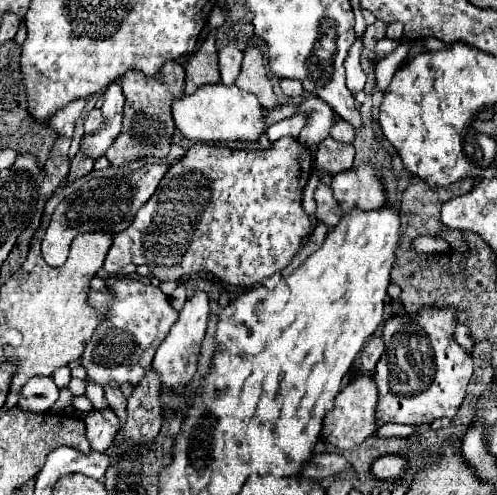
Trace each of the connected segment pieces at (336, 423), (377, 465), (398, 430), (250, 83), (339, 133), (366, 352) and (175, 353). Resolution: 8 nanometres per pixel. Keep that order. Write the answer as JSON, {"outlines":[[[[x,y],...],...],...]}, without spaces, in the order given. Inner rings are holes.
{"outlines":[[[[371,373],[357,375],[345,389],[339,391],[335,397],[335,407],[327,413],[323,421],[323,433],[329,443],[333,443],[339,449],[351,449],[359,445],[363,439],[371,437],[377,429],[377,403],[379,403],[379,391],[375,377]]],[[[385,455],[373,463],[373,475],[377,479],[397,479],[405,471],[405,459],[399,455]]],[[[385,423],[379,427],[379,433],[383,433],[383,429],[385,429],[385,433],[395,433],[397,437],[409,437],[415,433],[415,427],[405,427],[405,425],[387,425]]],[[[249,47],[243,51],[243,63],[241,63],[241,71],[239,77],[235,81],[235,85],[247,93],[257,95],[261,107],[265,109],[273,109],[277,107],[277,99],[273,95],[271,89],[271,81],[269,81],[269,71],[265,67],[265,57],[261,53],[261,49],[257,47]]],[[[339,119],[335,125],[333,125],[333,131],[331,131],[331,137],[343,145],[353,145],[355,141],[355,127],[343,119]]],[[[371,337],[371,339],[365,343],[365,347],[363,347],[363,351],[361,351],[361,357],[359,357],[365,371],[373,371],[373,369],[375,369],[379,357],[383,355],[383,349],[385,349],[385,347],[383,347],[383,339],[381,339],[381,337]]],[[[195,291],[179,311],[177,323],[171,327],[163,343],[159,345],[155,359],[153,359],[153,369],[161,375],[161,385],[163,389],[171,389],[181,393],[185,383],[189,383],[197,371],[197,359],[201,351],[203,337],[207,333],[207,321],[209,321],[209,297],[205,291]]]]}

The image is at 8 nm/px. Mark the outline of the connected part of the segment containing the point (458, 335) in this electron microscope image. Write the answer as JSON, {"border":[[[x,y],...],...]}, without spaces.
{"border":[[[459,325],[459,327],[455,329],[455,341],[457,341],[461,347],[465,347],[467,353],[471,353],[473,343],[471,343],[471,339],[469,339],[469,329],[467,329],[465,325]]]}

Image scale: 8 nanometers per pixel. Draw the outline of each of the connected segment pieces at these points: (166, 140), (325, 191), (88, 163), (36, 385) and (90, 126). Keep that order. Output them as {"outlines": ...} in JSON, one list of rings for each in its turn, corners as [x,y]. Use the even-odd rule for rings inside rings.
{"outlines":[[[[167,61],[161,71],[153,77],[143,75],[141,71],[127,71],[121,77],[123,95],[125,95],[125,113],[123,127],[113,145],[107,149],[107,159],[111,165],[123,165],[125,161],[137,157],[157,157],[163,159],[169,153],[171,139],[175,135],[175,123],[171,117],[171,103],[183,95],[185,87],[185,69],[175,61]]],[[[321,183],[319,189],[315,191],[315,201],[317,201],[317,213],[315,213],[317,219],[323,221],[323,223],[327,223],[329,227],[335,227],[339,223],[343,211],[341,211],[337,199],[333,197],[331,187],[327,187],[327,185]]],[[[79,151],[71,161],[71,169],[69,169],[69,175],[67,175],[65,181],[73,183],[75,179],[79,179],[79,177],[91,173],[91,171],[93,171],[93,159],[85,151]]],[[[33,377],[19,395],[19,407],[29,413],[47,413],[59,397],[59,389],[51,377]]],[[[93,109],[87,119],[85,119],[85,133],[93,133],[93,131],[99,131],[101,129],[101,123],[103,123],[103,113],[101,109]]]]}

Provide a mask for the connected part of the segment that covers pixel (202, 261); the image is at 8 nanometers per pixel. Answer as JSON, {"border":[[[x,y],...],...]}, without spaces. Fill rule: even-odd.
{"border":[[[283,137],[279,141],[275,141],[269,149],[233,149],[227,145],[209,145],[209,143],[195,143],[181,161],[177,161],[169,173],[165,173],[165,177],[161,179],[157,191],[153,193],[153,197],[139,209],[137,217],[133,219],[133,223],[115,235],[113,245],[107,253],[105,259],[105,271],[109,275],[117,275],[121,273],[123,267],[127,265],[145,265],[149,269],[149,277],[157,277],[159,281],[183,281],[189,275],[195,273],[211,273],[215,277],[219,277],[223,283],[227,285],[239,285],[239,287],[255,287],[259,285],[265,277],[271,277],[273,273],[279,273],[283,267],[289,265],[289,261],[293,259],[293,255],[299,251],[301,243],[307,239],[307,235],[311,233],[311,217],[305,213],[303,205],[301,205],[301,195],[303,195],[303,187],[307,185],[309,177],[311,177],[311,169],[313,169],[313,159],[311,159],[311,151],[309,147],[305,147],[299,139],[293,137]]]}

